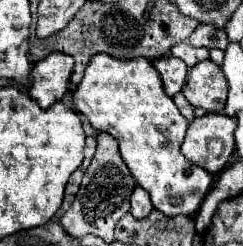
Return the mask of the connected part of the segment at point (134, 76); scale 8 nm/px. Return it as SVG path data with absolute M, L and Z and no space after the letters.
M105 54L93 56L85 68L85 76L83 76L79 88L73 92L73 100L75 100L77 110L91 122L91 126L95 130L109 132L111 136L115 136L119 140L119 150L121 150L121 156L123 156L127 168L131 170L137 184L149 192L151 202L159 212L163 212L165 216L177 216L177 214L193 216L199 210L203 198L209 192L209 186L213 184L213 176L199 166L193 168L193 164L181 154L181 144L183 144L189 122L181 116L175 102L165 94L161 76L159 76L159 72L155 72L155 68L149 60L143 60L143 58L115 60Z

